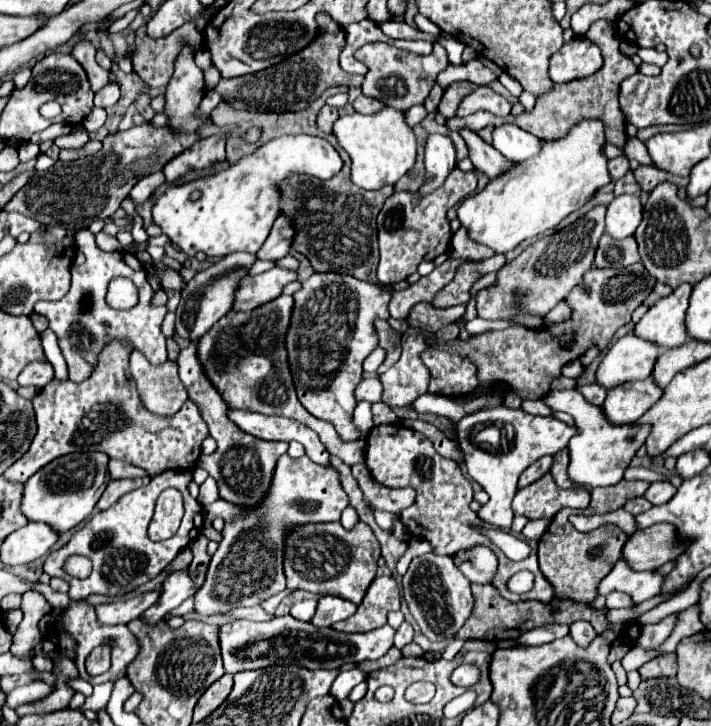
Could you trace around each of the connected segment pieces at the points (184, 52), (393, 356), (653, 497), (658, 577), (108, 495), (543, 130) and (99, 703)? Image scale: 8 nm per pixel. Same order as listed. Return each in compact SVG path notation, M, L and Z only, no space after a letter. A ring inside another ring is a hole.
M184 44L174 64L174 76L166 88L166 114L170 116L170 128L200 130L206 124L208 118L196 120L192 116L204 90L204 74L194 62L194 50Z
M374 320L374 326L376 326L376 332L378 335L378 345L388 350L388 356L382 363L382 366L378 368L378 374L386 372L388 368L395 364L402 352L400 332L396 332L386 320Z
M662 480L662 482L650 484L650 488L646 490L644 498L646 498L648 502L652 502L654 506L660 506L660 504L666 504L674 494L676 494L676 488L674 488L670 482Z
M618 560L612 572L600 582L598 594L608 596L610 592L626 592L636 604L656 596L662 592L664 584L664 574L660 572L636 572L632 570L626 560Z
M146 476L146 478L138 478L138 480L112 480L110 484L108 484L108 488L104 490L104 494L102 494L102 498L98 500L98 508L100 510L106 510L108 506L112 506L120 496L124 496L126 492L132 492L132 490L136 490L136 488L140 488L140 486L146 486L150 482L150 478Z
M598 20L590 26L590 30L586 32L588 38L592 38L600 48L602 48L602 56L604 56L604 66L594 72L592 76L580 78L580 80L570 80L564 84L554 84L548 92L540 94L536 98L536 106L530 112L522 112L520 116L496 117L487 111L478 111L470 116L459 118L454 116L447 120L446 126L450 131L459 132L462 128L468 127L474 131L479 131L488 125L500 126L502 124L516 124L522 130L542 138L542 140L550 140L550 138L562 138L568 134L570 126L578 124L578 120L584 118L602 118L604 126L606 126L606 138L610 144L624 148L628 136L626 136L626 118L620 110L618 104L618 92L620 92L620 84L622 80L626 80L628 76L636 74L636 66L628 56L622 56L618 50L620 44L620 36L614 32L612 22L606 20Z
M104 682L104 684L98 684L98 686L94 688L94 694L92 694L92 698L90 698L90 708L92 708L92 710L102 710L102 708L106 708L106 704L108 704L108 700L110 700L112 686L114 686L114 682Z

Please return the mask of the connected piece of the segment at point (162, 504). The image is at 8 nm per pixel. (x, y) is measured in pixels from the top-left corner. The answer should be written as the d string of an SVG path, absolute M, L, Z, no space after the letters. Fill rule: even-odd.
M168 488L158 496L154 518L148 528L150 540L166 540L172 538L180 526L184 514L182 494L176 488Z

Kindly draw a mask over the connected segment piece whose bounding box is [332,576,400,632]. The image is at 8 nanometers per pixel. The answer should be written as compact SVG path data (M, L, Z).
M392 576L374 578L366 590L362 604L356 614L348 620L334 624L338 632L366 632L386 624L386 614L390 610L400 610L400 590Z

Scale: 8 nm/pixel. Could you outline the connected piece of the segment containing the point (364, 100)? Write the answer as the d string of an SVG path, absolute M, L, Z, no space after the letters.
M360 94L354 102L352 102L354 110L360 112L360 114L372 114L372 112L378 112L378 108L382 108L382 102L376 102L374 98L368 98L364 94Z

